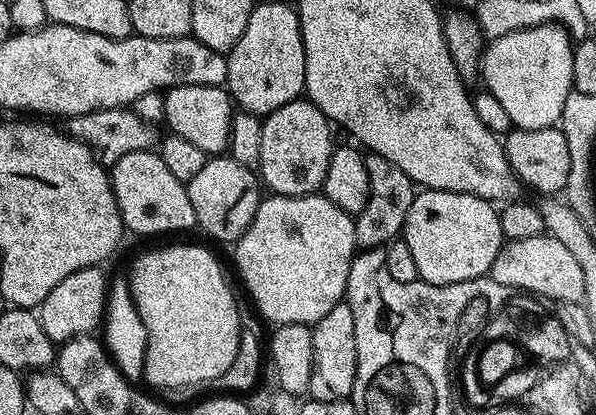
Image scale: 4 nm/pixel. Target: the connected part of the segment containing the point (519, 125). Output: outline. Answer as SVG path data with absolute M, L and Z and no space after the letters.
M552 23L522 28L488 41L482 53L481 80L506 109L516 129L534 130L560 121L565 100L574 87L573 49L568 31Z

